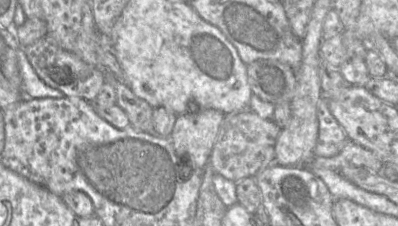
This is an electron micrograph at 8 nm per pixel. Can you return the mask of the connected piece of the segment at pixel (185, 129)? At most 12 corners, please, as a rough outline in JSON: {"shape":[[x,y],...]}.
{"shape":[[225,114],[177,115],[176,153],[203,170]]}

